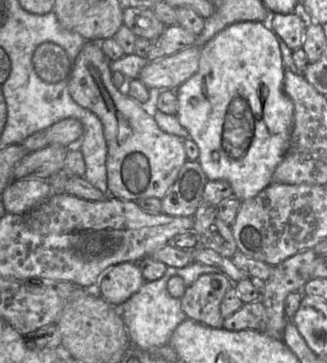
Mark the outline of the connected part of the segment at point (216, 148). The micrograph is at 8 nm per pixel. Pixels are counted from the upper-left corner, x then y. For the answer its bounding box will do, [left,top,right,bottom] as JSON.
[175,21,294,202]

